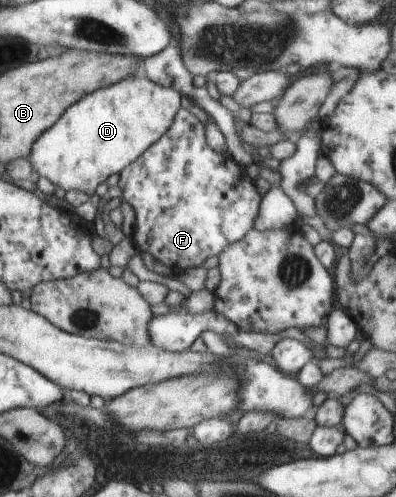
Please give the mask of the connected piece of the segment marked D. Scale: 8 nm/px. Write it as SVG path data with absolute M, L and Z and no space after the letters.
M130 76L118 83L96 90L73 103L51 128L40 134L30 150L28 161L39 177L46 177L56 187L84 192L91 197L96 187L112 173L120 173L136 161L170 127L181 108L182 94L175 89L152 83L147 77Z

